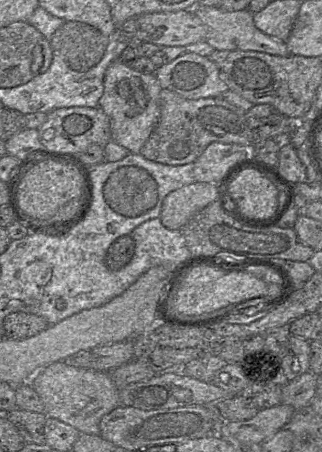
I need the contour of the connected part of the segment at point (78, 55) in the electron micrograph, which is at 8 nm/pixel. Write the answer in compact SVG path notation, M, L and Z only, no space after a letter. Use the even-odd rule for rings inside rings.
M65 21L49 39L53 53L59 53L65 63L77 72L87 72L103 58L110 38L95 27L77 21Z

